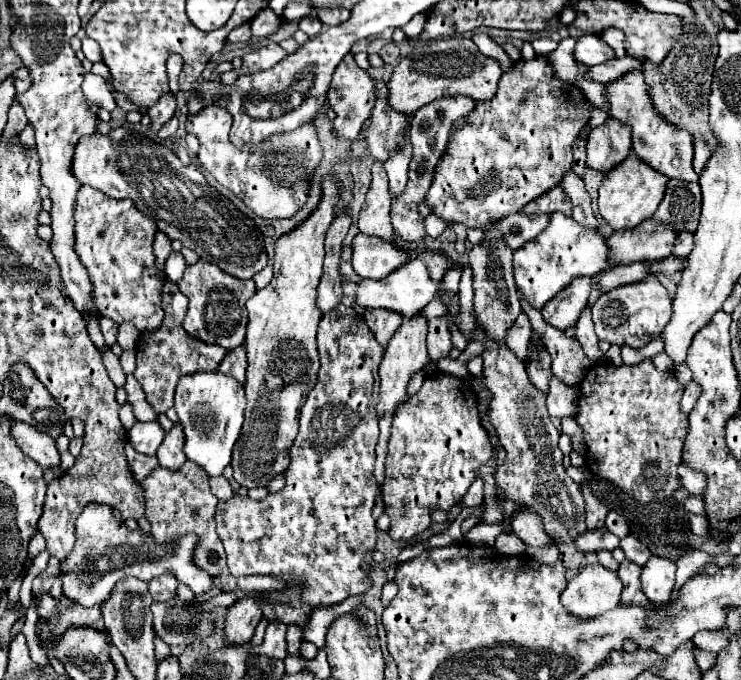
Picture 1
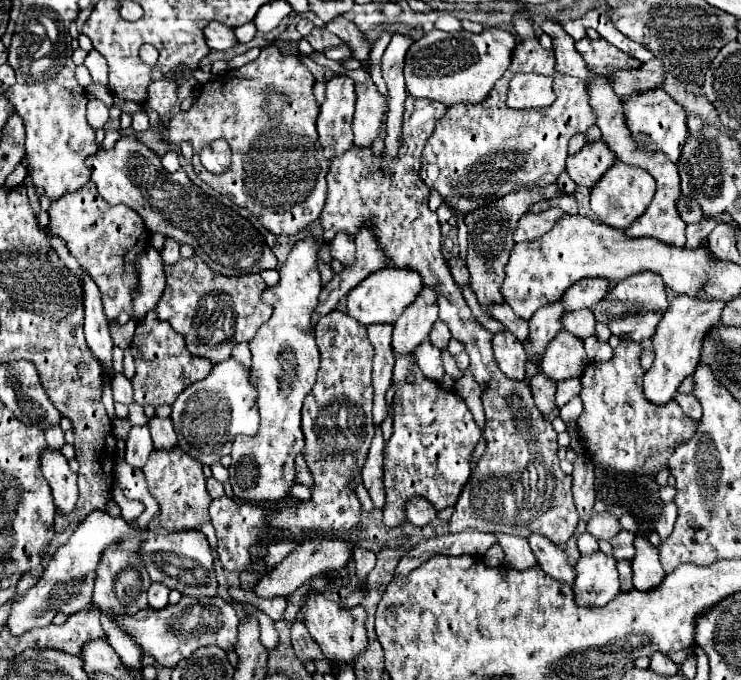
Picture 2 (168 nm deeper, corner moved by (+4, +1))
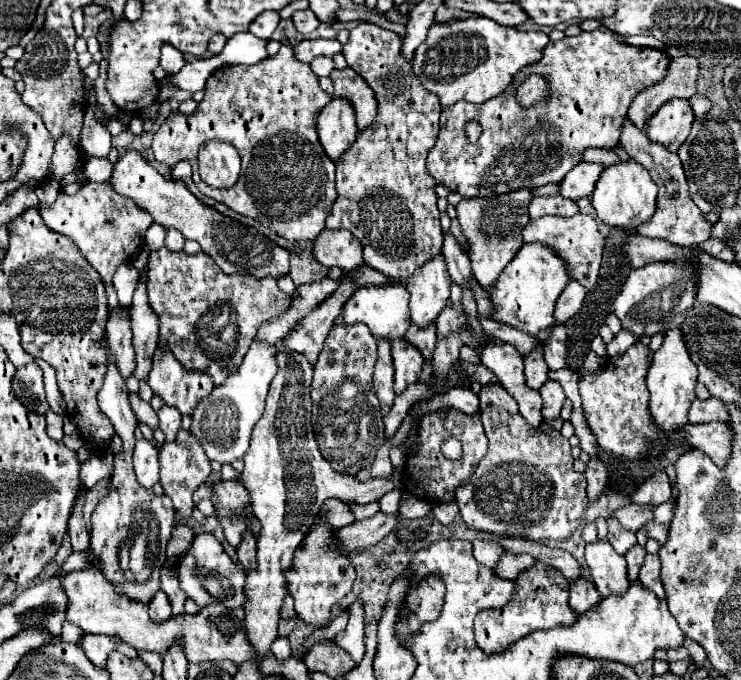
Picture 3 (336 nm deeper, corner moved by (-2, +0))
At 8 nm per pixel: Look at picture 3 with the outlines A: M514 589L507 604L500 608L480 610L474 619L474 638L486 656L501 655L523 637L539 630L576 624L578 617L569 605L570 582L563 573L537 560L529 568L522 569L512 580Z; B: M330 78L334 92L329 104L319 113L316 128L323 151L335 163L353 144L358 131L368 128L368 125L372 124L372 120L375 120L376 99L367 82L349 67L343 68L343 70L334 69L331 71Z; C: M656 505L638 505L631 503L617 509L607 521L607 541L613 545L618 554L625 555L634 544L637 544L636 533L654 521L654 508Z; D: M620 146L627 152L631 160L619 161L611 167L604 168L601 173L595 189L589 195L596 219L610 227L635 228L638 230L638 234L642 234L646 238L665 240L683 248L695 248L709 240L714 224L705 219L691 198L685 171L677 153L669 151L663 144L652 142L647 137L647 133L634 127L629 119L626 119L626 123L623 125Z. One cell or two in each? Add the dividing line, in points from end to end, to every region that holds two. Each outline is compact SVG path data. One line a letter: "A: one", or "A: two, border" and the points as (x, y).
A: one
B: two, border (332, 99), (344, 98), (350, 104), (358, 130)
C: two, border (613, 514), (625, 528), (635, 533)
D: two, border (631, 160), (640, 163), (648, 171), (657, 187), (655, 210), (650, 218), (636, 229)

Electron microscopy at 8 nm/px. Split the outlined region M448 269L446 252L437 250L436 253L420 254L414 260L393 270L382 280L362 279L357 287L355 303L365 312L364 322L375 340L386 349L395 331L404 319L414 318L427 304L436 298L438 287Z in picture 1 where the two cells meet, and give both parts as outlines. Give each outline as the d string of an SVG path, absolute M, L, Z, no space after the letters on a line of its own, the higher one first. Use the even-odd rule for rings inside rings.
M446 252L420 254L414 260L393 270L382 280L362 279L357 287L355 303L364 311L368 309L384 309L398 312L404 319L414 318L427 304L436 298L438 287L448 269Z
M368 309L364 314L364 322L369 331L373 333L381 347L386 349L386 345L389 344L404 318L398 312L384 309Z

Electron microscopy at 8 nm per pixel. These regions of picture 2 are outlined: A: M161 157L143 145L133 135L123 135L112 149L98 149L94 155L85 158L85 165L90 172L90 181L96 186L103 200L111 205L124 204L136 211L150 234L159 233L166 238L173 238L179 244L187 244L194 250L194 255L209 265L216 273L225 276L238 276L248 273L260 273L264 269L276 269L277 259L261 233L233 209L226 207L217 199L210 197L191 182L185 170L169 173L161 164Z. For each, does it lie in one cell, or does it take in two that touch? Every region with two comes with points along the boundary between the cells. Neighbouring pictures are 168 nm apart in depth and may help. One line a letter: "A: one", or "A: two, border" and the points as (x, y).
A: one

